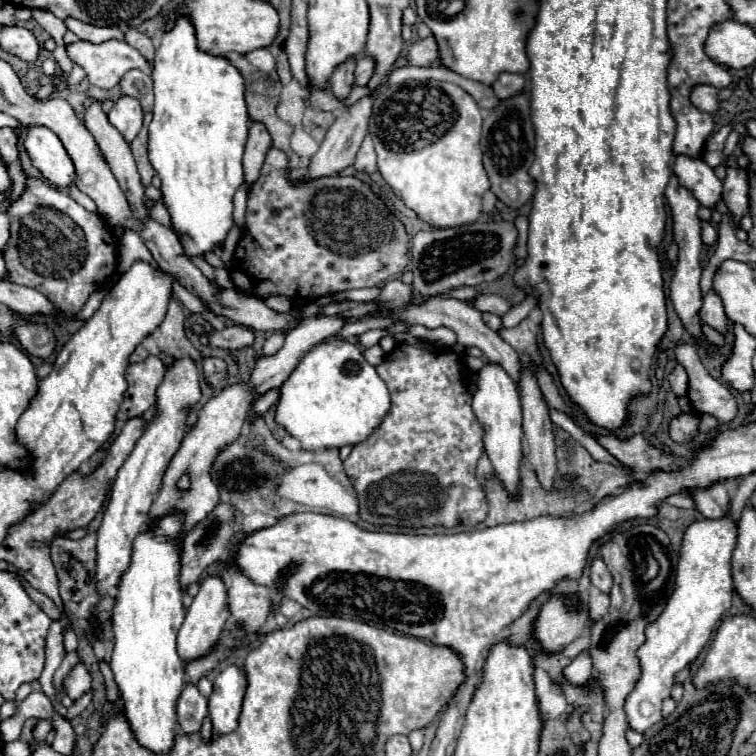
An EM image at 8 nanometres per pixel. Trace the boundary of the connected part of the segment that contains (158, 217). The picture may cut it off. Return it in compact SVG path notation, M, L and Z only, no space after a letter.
M157 202L155 206L153 206L153 208L150 210L150 215L159 223L173 230L170 222L170 216L163 203Z

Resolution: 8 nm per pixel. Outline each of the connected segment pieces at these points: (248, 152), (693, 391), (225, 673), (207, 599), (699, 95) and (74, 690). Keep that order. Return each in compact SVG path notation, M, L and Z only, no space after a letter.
M249 122L249 138L245 144L243 168L245 168L245 182L251 186L257 180L257 174L265 162L265 154L271 148L269 130L261 122Z
M695 342L679 344L675 348L675 356L689 376L687 396L691 400L693 410L697 414L711 414L723 424L731 422L737 414L735 398L727 386L709 376L709 372L703 368L697 356L697 344Z
M229 664L213 680L213 694L209 698L209 716L213 720L213 738L229 734L237 728L243 694L247 690L245 670Z
M205 576L201 580L199 592L193 598L193 604L187 608L185 614L185 622L179 630L177 636L177 652L181 654L181 658L185 662L189 662L189 658L197 658L197 654L205 654L205 650L211 650L211 646L217 644L217 640L221 638L225 620L229 616L229 604L227 604L227 586L223 582L221 576Z
M695 86L693 94L691 94L691 102L707 114L715 114L719 108L719 100L717 100L719 90L713 86Z
M79 660L79 662L71 668L69 676L63 680L61 692L63 692L65 696L69 696L69 698L75 702L75 700L79 700L89 688L91 688L89 670L87 670L87 666Z

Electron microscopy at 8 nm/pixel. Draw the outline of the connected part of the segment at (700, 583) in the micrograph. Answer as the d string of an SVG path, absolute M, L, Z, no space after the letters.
M729 516L719 520L699 520L685 530L673 598L669 598L661 618L647 626L645 646L641 646L637 652L641 658L641 682L637 682L633 694L629 694L625 702L625 714L633 730L645 732L661 722L661 704L671 694L675 674L699 656L717 628L723 612L727 612L731 606L731 554L735 542L737 524Z

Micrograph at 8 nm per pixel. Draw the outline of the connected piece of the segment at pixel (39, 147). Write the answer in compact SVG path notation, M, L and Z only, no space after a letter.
M31 126L23 136L31 164L57 188L67 190L73 182L73 162L55 132L45 126Z

